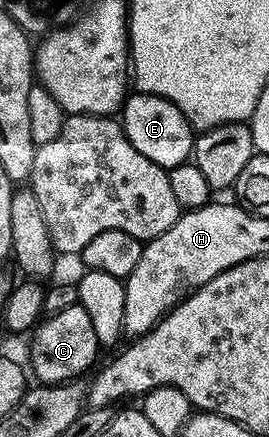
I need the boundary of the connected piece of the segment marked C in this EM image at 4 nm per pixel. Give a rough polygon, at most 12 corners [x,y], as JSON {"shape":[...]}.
{"shape":[[75,305],[34,331],[36,383],[65,386],[96,369],[101,347]]}

